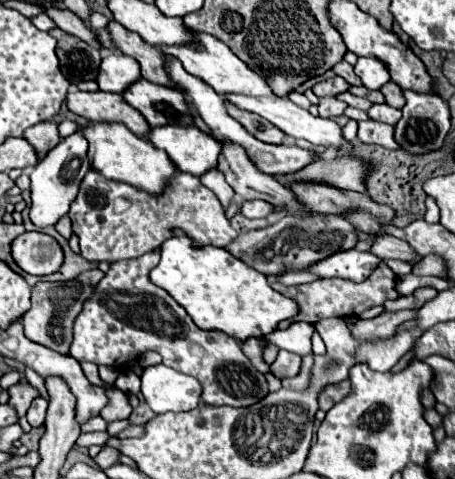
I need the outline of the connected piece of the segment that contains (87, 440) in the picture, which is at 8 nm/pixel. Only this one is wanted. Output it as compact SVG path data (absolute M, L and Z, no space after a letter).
M107 432L81 433L76 441L76 445L80 447L90 447L92 445L104 447L108 439L109 435Z

